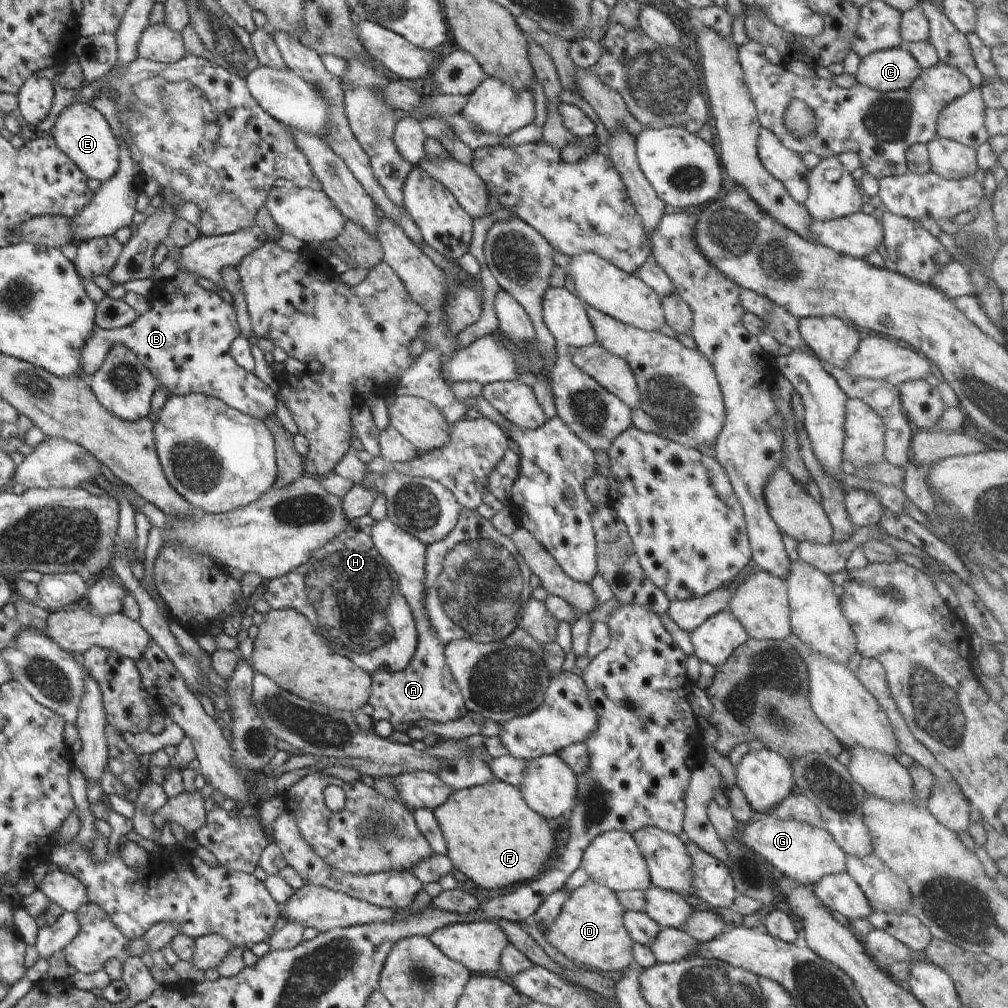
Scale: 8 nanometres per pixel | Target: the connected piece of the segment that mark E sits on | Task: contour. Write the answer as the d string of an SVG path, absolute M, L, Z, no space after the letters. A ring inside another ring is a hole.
M76 101L67 106L54 119L49 130L56 146L64 153L87 178L96 178L100 182L112 178L119 169L119 144L108 122L98 109L88 103Z

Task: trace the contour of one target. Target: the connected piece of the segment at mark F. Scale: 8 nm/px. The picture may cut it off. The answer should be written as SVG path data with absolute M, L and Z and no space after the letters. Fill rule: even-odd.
M496 779L482 786L454 791L433 813L446 843L448 858L455 868L482 888L494 890L527 883L536 879L552 862L550 854L556 846L555 830L550 829L548 821L526 804L522 793L511 784Z

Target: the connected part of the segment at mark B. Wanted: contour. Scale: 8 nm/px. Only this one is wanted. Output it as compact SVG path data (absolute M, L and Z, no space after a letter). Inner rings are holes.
M177 271L165 286L167 298L154 301L150 310L128 327L103 329L96 325L81 348L79 376L89 379L102 366L111 346L120 343L136 354L155 376L157 388L168 390L168 397L188 393L216 397L229 407L264 421L276 412L276 394L254 373L238 366L231 357L231 342L241 331L236 311L233 305L222 299L220 293L208 291L198 284L199 278L192 271Z

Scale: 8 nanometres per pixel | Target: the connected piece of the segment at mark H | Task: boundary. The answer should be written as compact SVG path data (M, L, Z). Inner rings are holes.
M369 514L351 520L343 533L315 551L304 565L265 582L263 600L271 609L289 608L302 613L308 622L319 628L326 646L349 658L368 674L378 671L395 673L410 664L418 646L418 637L412 609L399 590L398 574L385 562L372 542L371 528L374 523Z

